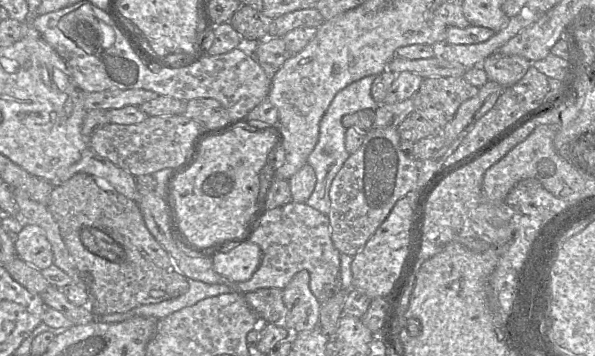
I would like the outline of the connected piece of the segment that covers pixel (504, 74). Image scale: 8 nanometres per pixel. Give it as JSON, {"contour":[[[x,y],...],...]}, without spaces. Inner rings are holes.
{"contour":[[[495,52],[487,57],[482,67],[488,80],[508,88],[517,83],[532,66],[532,62],[521,56],[506,56]]]}

